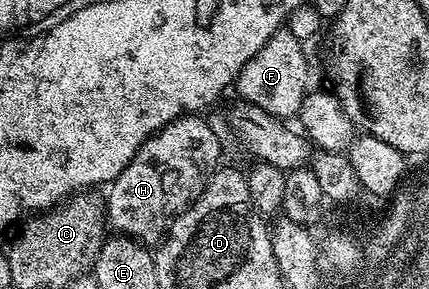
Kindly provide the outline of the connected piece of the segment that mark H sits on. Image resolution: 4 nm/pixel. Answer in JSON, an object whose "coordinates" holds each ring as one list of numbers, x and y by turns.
{"coordinates":[[186,114,178,120,173,120,166,128,160,128,151,136,135,154,135,158,131,158,129,165,114,178,112,184,108,185,108,227,114,233,128,236,130,240,138,241,142,245,156,245,168,233,173,219,193,205,199,198,199,194,203,194,214,172,218,171,222,163,220,160,221,140,213,133,212,126,205,121,205,118,197,114]]}

